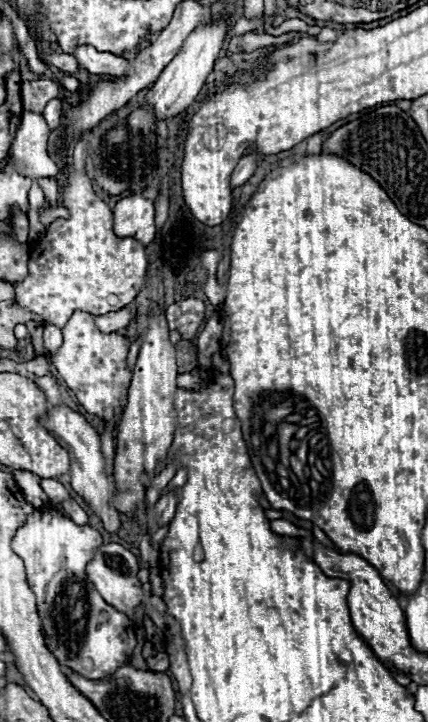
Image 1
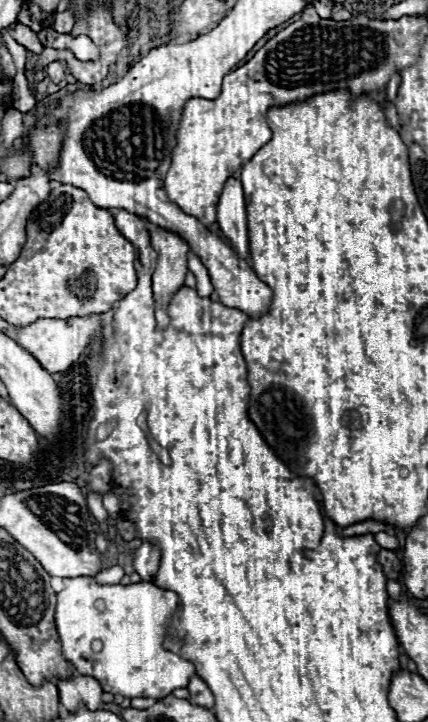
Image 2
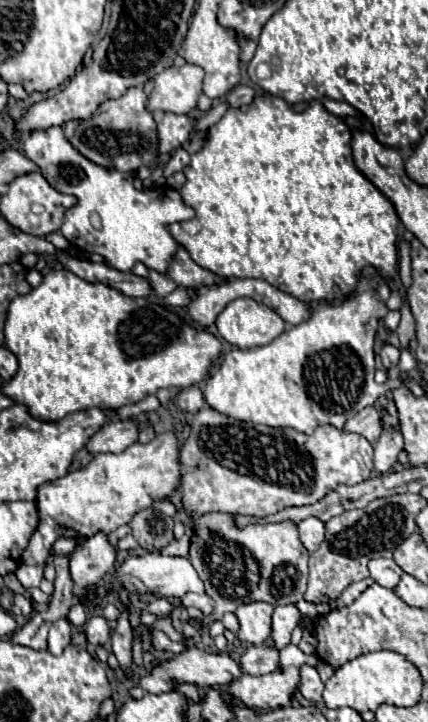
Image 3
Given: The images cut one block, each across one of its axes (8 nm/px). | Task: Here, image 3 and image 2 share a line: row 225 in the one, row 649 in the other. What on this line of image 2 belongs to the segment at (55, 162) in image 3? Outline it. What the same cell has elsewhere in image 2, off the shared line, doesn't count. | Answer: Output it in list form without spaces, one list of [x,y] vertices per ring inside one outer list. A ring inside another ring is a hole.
[[[72,578],[62,580],[64,588],[60,590],[56,602],[56,628],[62,642],[64,656],[76,666],[78,674],[90,676],[100,682],[104,692],[122,694],[124,698],[150,696],[160,700],[172,694],[174,688],[186,688],[188,680],[194,676],[194,664],[172,650],[164,648],[164,640],[172,630],[172,614],[178,608],[178,596],[170,590],[162,590],[152,582],[140,584],[98,584],[94,578]],[[100,640],[102,650],[94,652],[92,642]]]

